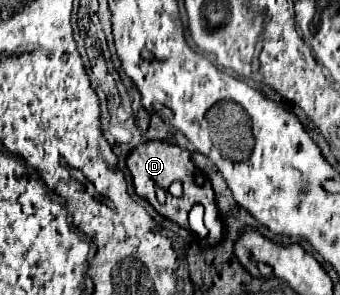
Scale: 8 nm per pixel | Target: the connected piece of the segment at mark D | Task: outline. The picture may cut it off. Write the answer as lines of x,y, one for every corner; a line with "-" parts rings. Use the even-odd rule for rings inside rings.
149,141
149,143
141,143
129,157
127,157
127,167
133,175
133,183
135,183
135,193
139,197
143,197
161,217
177,223
179,227
185,227
187,223
187,213
191,211
193,205
201,203
205,207
205,225
209,227
209,247
215,247
223,241
225,237
225,225
221,221
221,213
217,209
215,203
215,193
211,189
211,183
205,181
203,185
195,183
197,177
197,167
191,161
191,155
185,149
179,149
177,145
167,145
161,141
-
181,181
183,185
183,195
181,197
171,197
169,195
169,187
171,183

